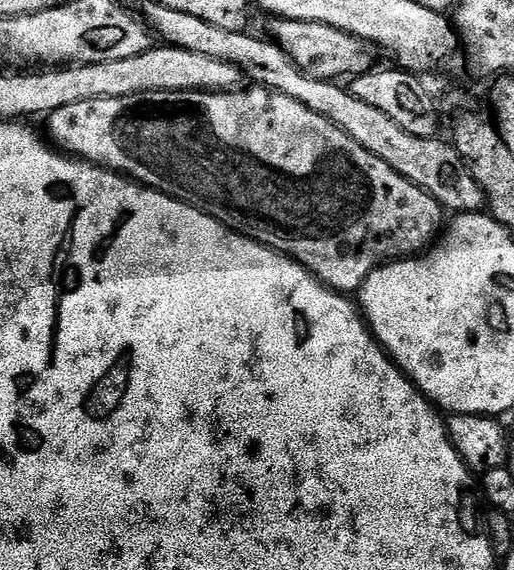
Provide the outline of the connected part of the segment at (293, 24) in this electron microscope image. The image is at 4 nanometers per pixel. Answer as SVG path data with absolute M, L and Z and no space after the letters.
M278 19L273 23L275 24L274 33L272 33L273 40L277 41L278 46L290 56L297 69L316 79L321 81L346 79L351 75L370 72L375 64L374 57L370 54L371 46L367 42L361 41L359 37L353 37L350 33L340 31L336 27L328 27L324 23L285 19Z

